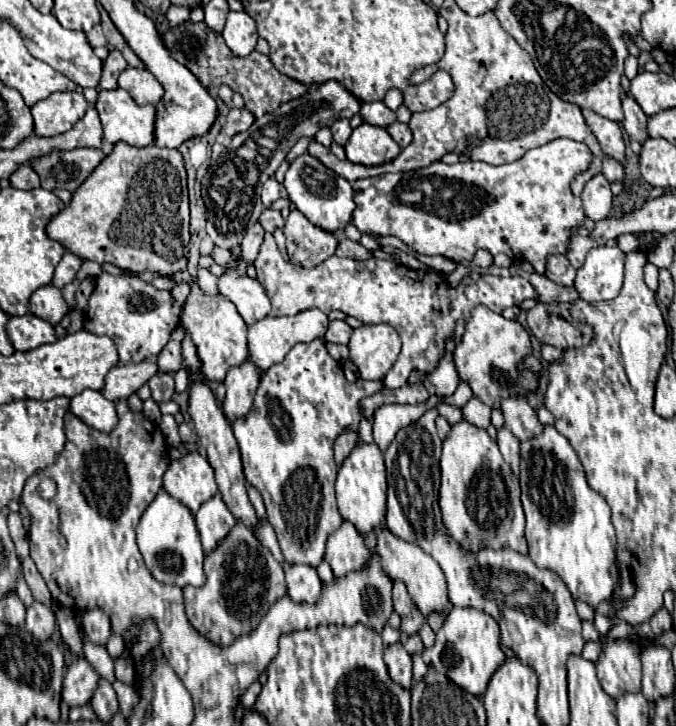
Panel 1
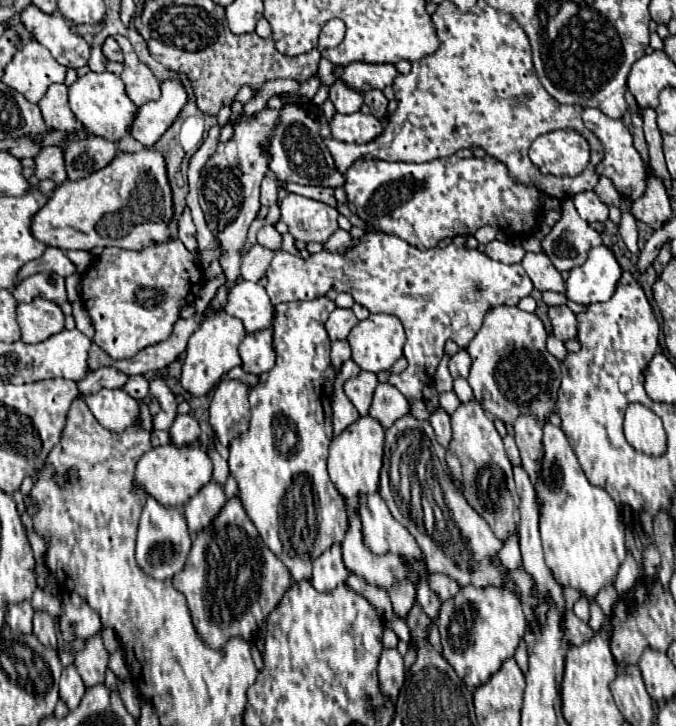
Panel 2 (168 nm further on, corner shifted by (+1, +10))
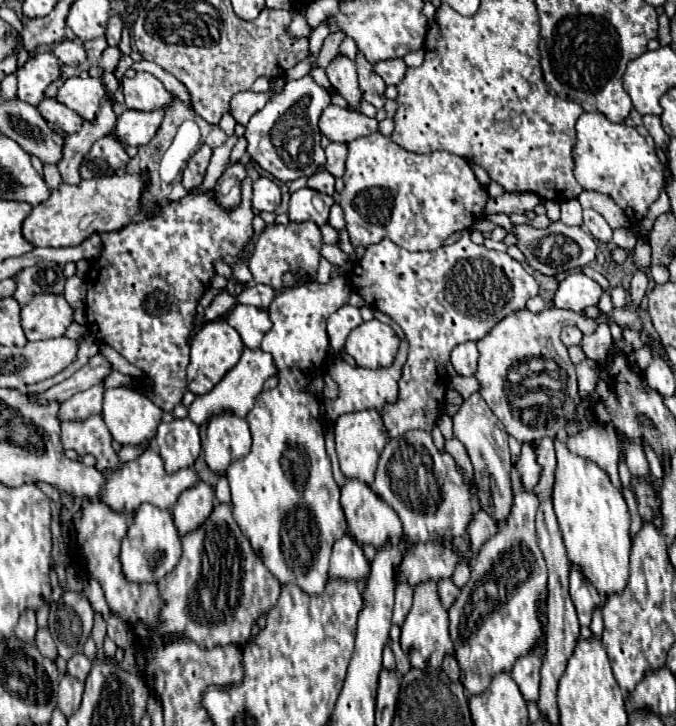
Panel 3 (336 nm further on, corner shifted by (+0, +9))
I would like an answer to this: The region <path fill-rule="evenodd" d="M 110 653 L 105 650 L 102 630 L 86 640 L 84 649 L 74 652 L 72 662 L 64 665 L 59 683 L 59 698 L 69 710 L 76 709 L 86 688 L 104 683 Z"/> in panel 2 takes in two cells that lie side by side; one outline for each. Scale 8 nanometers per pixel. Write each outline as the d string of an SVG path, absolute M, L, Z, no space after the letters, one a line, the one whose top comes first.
M102 630L86 640L84 649L74 652L72 663L75 664L86 688L104 683L109 657L110 653L105 650L102 640Z
M69 662L64 665L63 672L60 677L59 683L59 698L67 704L69 710L76 709L86 692L86 686L83 683L83 679L79 673L75 664Z

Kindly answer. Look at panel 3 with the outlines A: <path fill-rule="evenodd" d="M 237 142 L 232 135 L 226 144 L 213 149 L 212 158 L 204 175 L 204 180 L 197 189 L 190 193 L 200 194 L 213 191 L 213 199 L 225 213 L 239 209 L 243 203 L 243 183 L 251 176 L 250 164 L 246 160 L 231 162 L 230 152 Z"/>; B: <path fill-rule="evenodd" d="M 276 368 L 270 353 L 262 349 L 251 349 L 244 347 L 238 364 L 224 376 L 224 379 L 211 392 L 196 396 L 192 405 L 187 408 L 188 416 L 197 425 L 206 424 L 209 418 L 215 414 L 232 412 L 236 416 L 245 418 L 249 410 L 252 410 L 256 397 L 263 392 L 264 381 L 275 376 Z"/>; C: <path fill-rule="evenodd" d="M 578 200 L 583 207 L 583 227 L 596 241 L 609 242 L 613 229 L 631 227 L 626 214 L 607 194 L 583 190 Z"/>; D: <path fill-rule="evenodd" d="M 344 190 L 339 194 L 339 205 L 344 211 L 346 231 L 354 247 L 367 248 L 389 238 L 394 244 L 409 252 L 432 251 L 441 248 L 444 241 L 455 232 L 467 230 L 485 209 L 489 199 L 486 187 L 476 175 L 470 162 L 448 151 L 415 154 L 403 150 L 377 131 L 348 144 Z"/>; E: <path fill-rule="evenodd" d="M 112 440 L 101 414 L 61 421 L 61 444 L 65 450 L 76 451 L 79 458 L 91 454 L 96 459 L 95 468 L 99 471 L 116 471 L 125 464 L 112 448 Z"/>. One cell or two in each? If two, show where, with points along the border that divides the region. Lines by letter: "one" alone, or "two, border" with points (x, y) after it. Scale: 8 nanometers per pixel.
A: two, border (230, 161), (217, 178), (213, 190)
B: one
C: two, border (583, 209), (591, 207), (613, 228)
D: one
E: one

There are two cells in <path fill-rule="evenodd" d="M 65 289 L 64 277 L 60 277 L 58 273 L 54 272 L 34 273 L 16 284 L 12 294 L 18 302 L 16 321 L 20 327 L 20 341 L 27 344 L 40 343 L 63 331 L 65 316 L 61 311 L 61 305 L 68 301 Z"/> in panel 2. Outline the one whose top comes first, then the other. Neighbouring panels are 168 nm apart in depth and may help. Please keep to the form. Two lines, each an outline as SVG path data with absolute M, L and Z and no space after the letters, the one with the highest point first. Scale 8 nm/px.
M41 272L16 284L12 294L18 303L31 303L35 297L43 297L61 306L68 301L65 289L64 277L54 272Z
M35 297L31 303L18 303L16 321L23 343L40 343L63 331L65 316L61 306L43 297Z

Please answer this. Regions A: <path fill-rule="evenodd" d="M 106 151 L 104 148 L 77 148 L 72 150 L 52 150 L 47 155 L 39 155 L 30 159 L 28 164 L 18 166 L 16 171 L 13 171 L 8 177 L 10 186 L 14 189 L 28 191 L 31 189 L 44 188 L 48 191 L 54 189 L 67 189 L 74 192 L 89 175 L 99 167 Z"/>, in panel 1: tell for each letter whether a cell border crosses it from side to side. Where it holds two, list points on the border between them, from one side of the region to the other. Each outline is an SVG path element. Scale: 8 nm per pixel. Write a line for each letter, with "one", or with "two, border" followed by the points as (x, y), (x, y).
A: two, border (27, 165), (38, 175), (41, 187)

